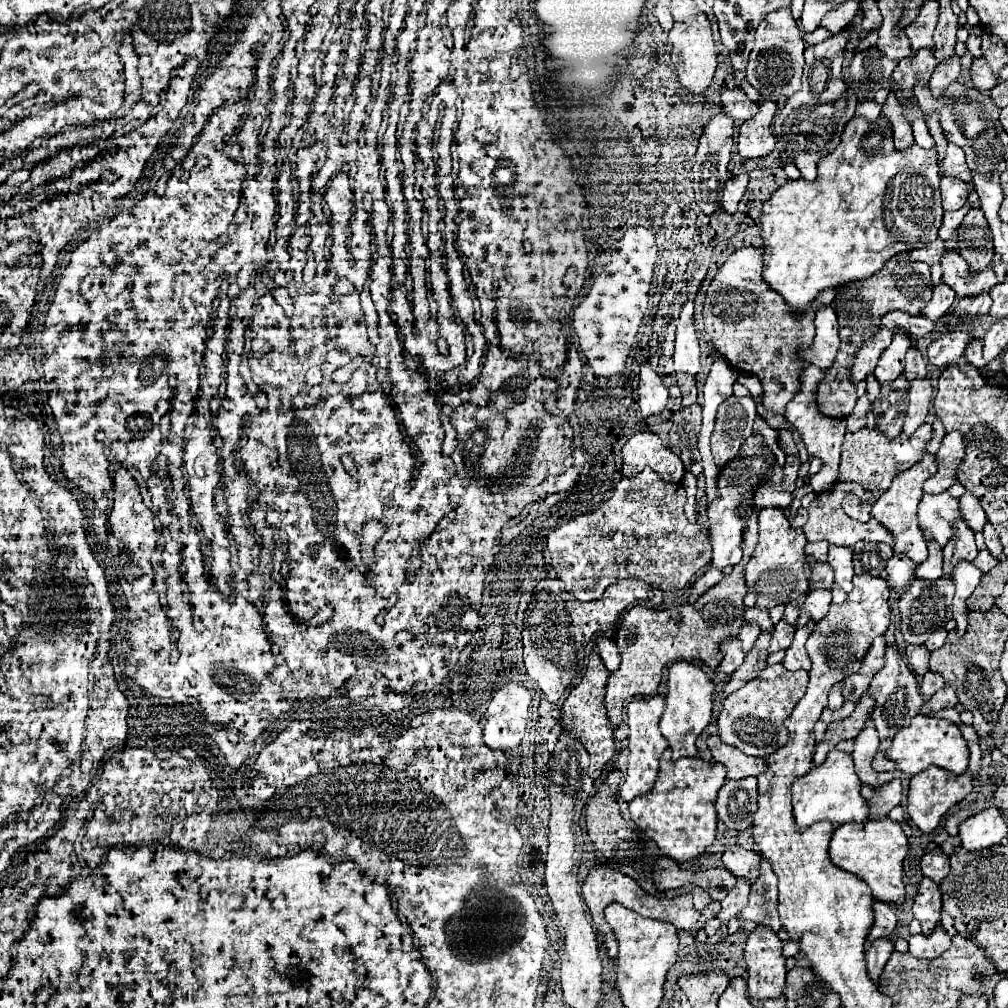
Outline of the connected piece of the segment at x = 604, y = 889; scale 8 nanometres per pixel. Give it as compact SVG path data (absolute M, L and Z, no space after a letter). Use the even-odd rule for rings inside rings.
M596 866L590 870L590 874L586 876L584 886L582 886L582 896L584 896L584 902L588 904L588 910L594 918L598 918L598 914L604 912L604 920L606 920L605 909L608 904L624 904L646 918L674 924L678 932L688 930L688 932L692 932L692 936L698 932L697 922L700 912L692 906L692 894L682 894L676 898L654 898L654 896L646 894L632 878L628 878L616 870L610 870L608 866Z

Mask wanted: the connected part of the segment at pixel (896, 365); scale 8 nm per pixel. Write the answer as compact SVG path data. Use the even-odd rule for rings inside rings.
M894 330L892 344L884 350L874 370L874 376L880 384L892 384L904 372L904 354L912 346L910 338L902 330Z

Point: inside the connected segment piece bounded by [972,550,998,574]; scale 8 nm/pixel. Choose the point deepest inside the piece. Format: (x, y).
(984, 561)

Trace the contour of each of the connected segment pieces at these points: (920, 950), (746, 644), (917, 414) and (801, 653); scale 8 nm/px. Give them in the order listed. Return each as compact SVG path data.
M938 926L930 936L924 934L916 934L910 936L908 940L910 944L910 954L916 958L938 958L948 946L950 946L950 936L946 934L946 930L942 926Z
M744 624L744 626L742 626L738 638L740 638L740 642L742 642L742 650L744 650L744 652L752 650L758 634L760 634L760 628L758 628L756 624Z
M920 378L910 384L910 390L908 390L910 406L908 406L908 414L904 418L904 426L902 426L904 436L912 436L916 432L916 428L920 424L924 424L932 398L934 398L934 390L932 390L932 384L928 378Z
M808 622L806 626L796 628L794 642L792 642L792 646L786 650L786 658L784 658L784 662L782 662L788 670L810 670L810 658L808 658L808 654L806 654L804 644L806 644L808 636L812 634L814 626L816 626L816 622Z

